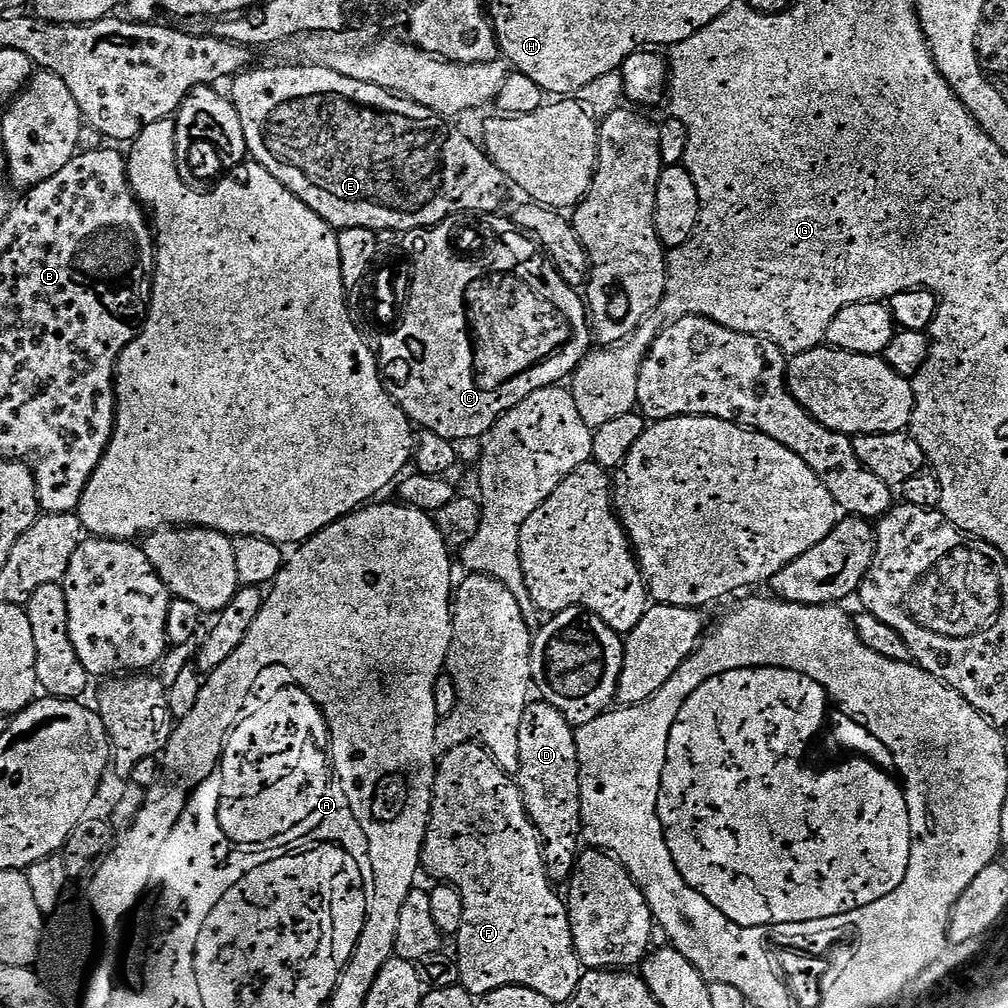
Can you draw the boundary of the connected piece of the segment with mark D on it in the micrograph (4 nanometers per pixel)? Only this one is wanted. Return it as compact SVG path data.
M529 701L517 719L514 751L518 772L514 777L514 796L523 815L530 821L535 839L537 836L542 843L550 844L546 854L550 858L556 857L553 870L558 876L565 876L575 864L580 850L580 841L576 837L577 793L573 783L574 730L561 709L550 702L541 701Z

